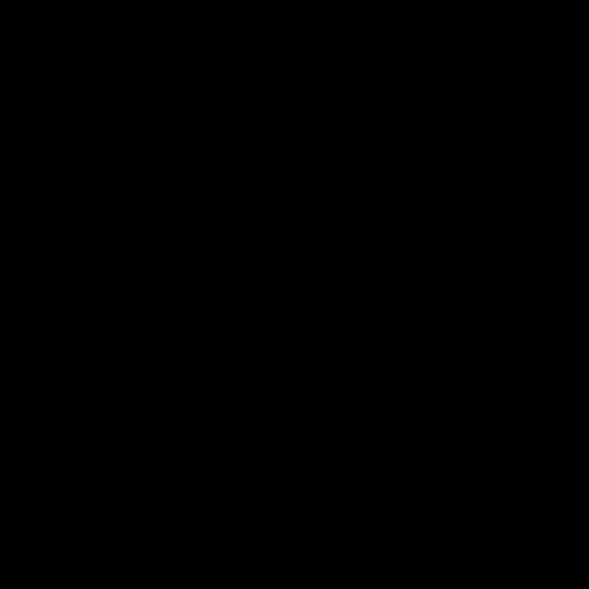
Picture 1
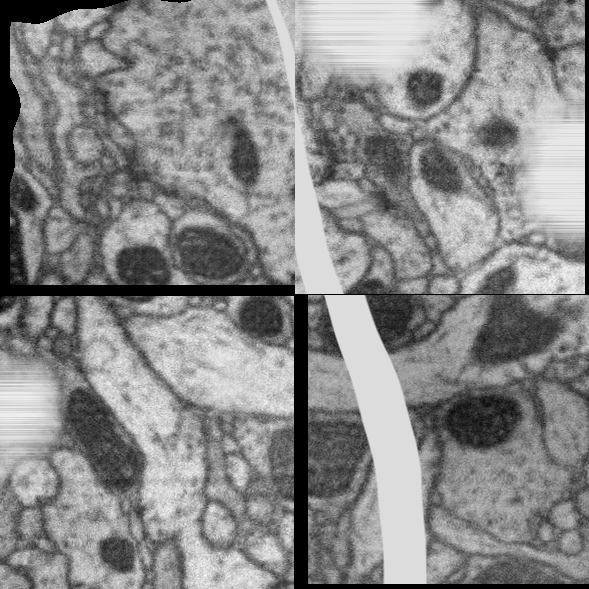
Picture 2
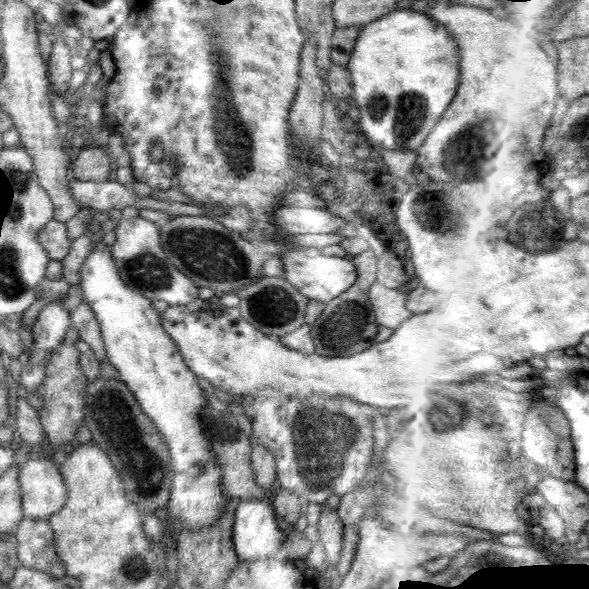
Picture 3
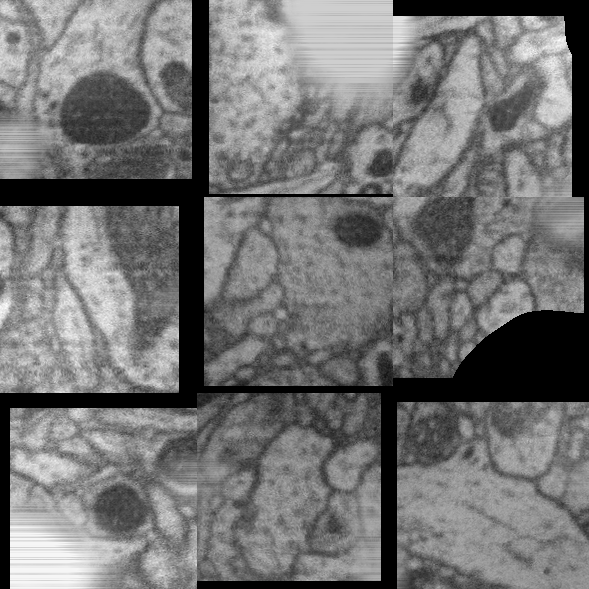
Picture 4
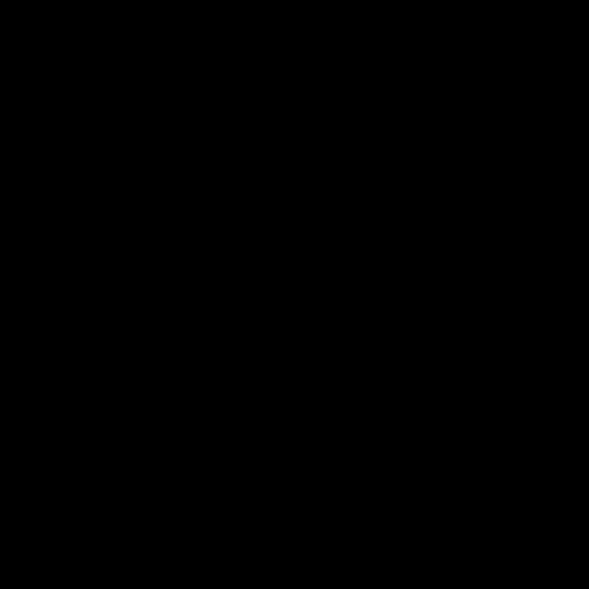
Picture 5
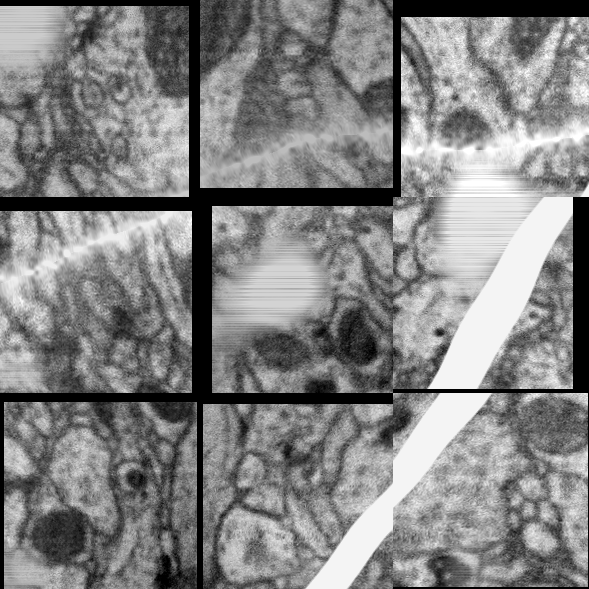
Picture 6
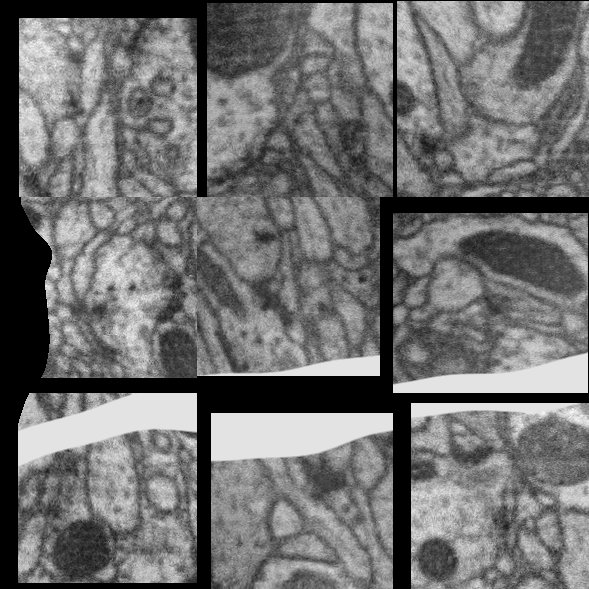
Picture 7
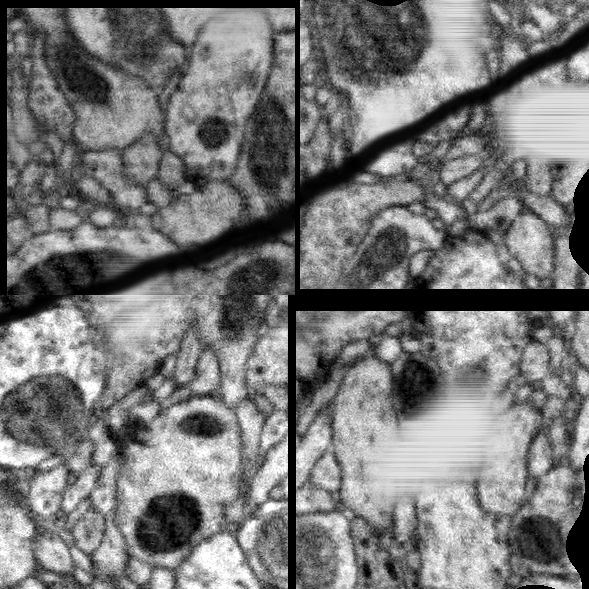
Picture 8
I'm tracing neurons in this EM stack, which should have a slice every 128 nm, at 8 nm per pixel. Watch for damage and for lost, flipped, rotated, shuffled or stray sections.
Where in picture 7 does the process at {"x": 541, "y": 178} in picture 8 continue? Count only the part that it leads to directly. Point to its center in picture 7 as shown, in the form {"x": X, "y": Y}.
{"x": 59, "y": 189}

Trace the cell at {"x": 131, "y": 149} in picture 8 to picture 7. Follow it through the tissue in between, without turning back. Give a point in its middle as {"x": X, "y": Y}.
{"x": 446, "y": 71}

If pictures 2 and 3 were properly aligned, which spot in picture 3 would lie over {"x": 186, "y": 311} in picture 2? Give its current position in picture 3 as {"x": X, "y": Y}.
{"x": 201, "y": 303}

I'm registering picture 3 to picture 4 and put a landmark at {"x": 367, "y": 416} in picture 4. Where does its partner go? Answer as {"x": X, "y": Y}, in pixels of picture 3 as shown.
{"x": 17, "y": 425}

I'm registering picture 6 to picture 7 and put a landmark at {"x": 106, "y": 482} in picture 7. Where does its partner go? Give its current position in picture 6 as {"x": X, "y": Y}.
{"x": 78, "y": 473}

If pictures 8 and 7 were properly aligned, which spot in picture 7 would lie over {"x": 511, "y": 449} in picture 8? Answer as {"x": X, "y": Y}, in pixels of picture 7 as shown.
{"x": 105, "y": 452}

